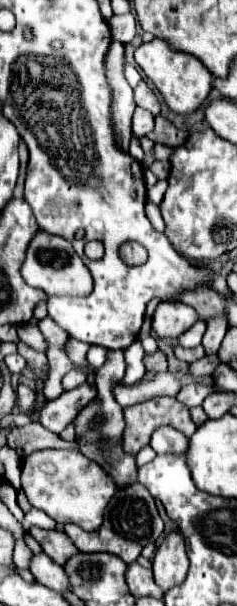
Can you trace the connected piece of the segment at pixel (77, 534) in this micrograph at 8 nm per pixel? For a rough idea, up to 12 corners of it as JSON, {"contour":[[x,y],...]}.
{"contour":[[136,482],[116,490],[102,528],[62,530],[80,552],[130,564],[164,524]]}

